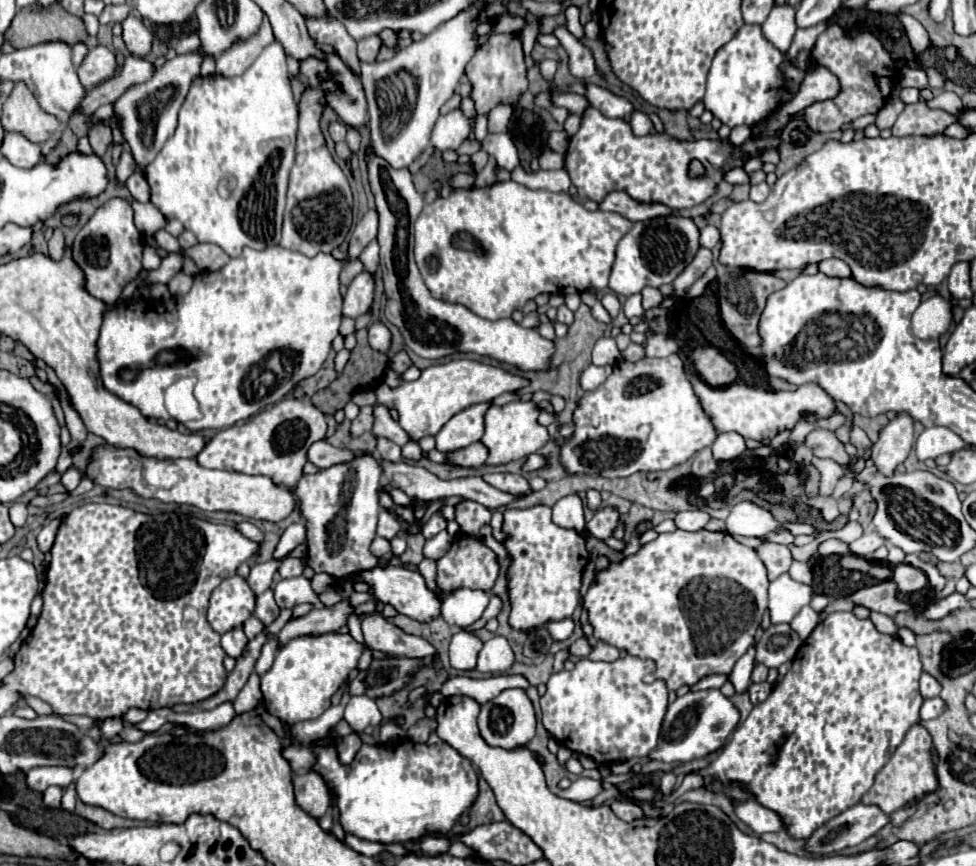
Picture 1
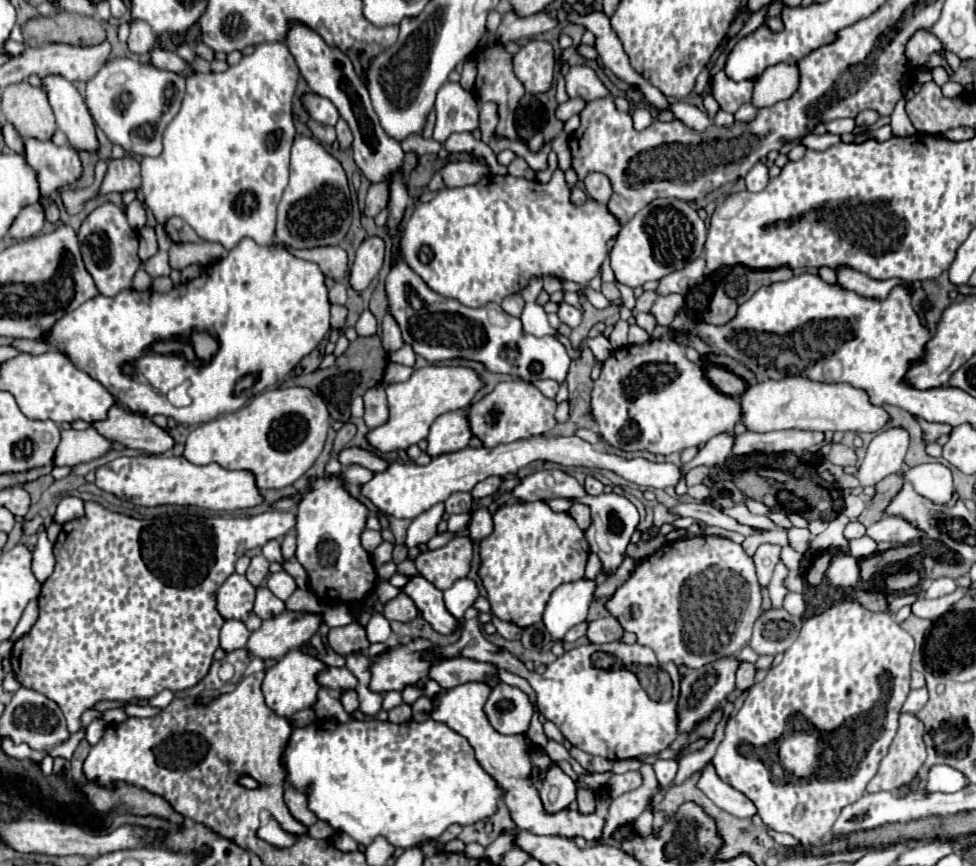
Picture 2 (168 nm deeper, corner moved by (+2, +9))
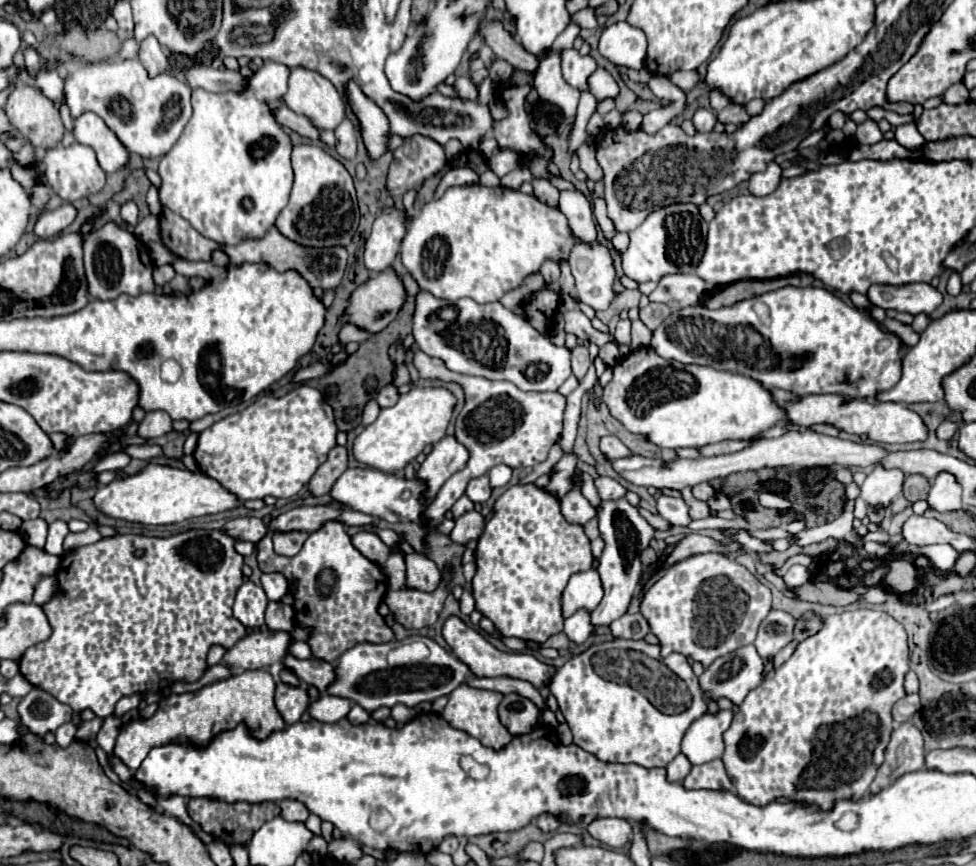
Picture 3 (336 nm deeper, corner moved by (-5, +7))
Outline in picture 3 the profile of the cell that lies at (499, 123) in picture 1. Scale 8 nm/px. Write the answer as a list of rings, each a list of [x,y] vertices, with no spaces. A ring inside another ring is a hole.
[[[457,77],[455,89],[457,89],[459,95],[463,95],[463,97],[467,97],[467,99],[471,99],[471,101],[475,101],[477,95],[479,95],[479,93],[477,93],[477,87],[469,81],[469,77]]]

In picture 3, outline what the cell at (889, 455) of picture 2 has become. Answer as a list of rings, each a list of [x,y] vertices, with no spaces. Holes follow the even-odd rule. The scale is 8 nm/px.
[[[875,465],[875,469],[867,475],[865,483],[861,485],[861,497],[869,505],[889,505],[893,497],[901,493],[903,485],[903,471],[901,469],[885,469],[881,465]]]

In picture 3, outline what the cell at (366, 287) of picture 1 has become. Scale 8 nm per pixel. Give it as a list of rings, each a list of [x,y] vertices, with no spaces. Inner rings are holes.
[[[393,205],[385,207],[383,215],[375,219],[373,231],[365,241],[365,267],[371,273],[381,273],[391,267],[405,235],[405,221],[407,213]]]

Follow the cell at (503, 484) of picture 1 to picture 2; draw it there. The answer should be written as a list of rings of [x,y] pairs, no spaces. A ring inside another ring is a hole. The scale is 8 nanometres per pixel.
[[[488,477],[488,479],[480,481],[480,483],[476,483],[476,485],[474,485],[474,489],[470,491],[470,495],[472,495],[474,499],[488,497],[488,495],[492,495],[492,493],[498,489],[498,485],[500,485],[500,483],[502,483],[502,479],[500,479],[500,477]]]

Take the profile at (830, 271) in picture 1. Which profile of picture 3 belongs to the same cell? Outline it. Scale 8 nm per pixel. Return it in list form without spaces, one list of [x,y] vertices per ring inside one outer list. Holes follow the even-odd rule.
[[[909,283],[905,287],[889,287],[889,285],[873,285],[867,291],[867,299],[881,309],[905,311],[911,315],[931,313],[941,305],[941,293],[929,283]]]

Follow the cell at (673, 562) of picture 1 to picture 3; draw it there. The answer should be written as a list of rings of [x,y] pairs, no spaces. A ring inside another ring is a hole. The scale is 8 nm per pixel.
[[[703,553],[691,555],[675,563],[671,569],[667,569],[667,573],[643,593],[639,611],[647,619],[651,633],[659,639],[661,655],[667,657],[669,653],[675,651],[685,657],[691,657],[693,661],[699,661],[703,667],[709,667],[715,659],[729,655],[735,649],[755,641],[761,621],[771,611],[771,591],[737,559],[727,557],[723,553]]]

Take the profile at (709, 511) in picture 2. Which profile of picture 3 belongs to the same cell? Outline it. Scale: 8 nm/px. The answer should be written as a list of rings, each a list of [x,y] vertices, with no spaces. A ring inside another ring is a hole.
[[[659,495],[659,499],[657,499],[657,511],[659,511],[659,515],[663,519],[667,519],[673,525],[687,527],[693,521],[691,515],[689,515],[689,505],[683,499]]]

